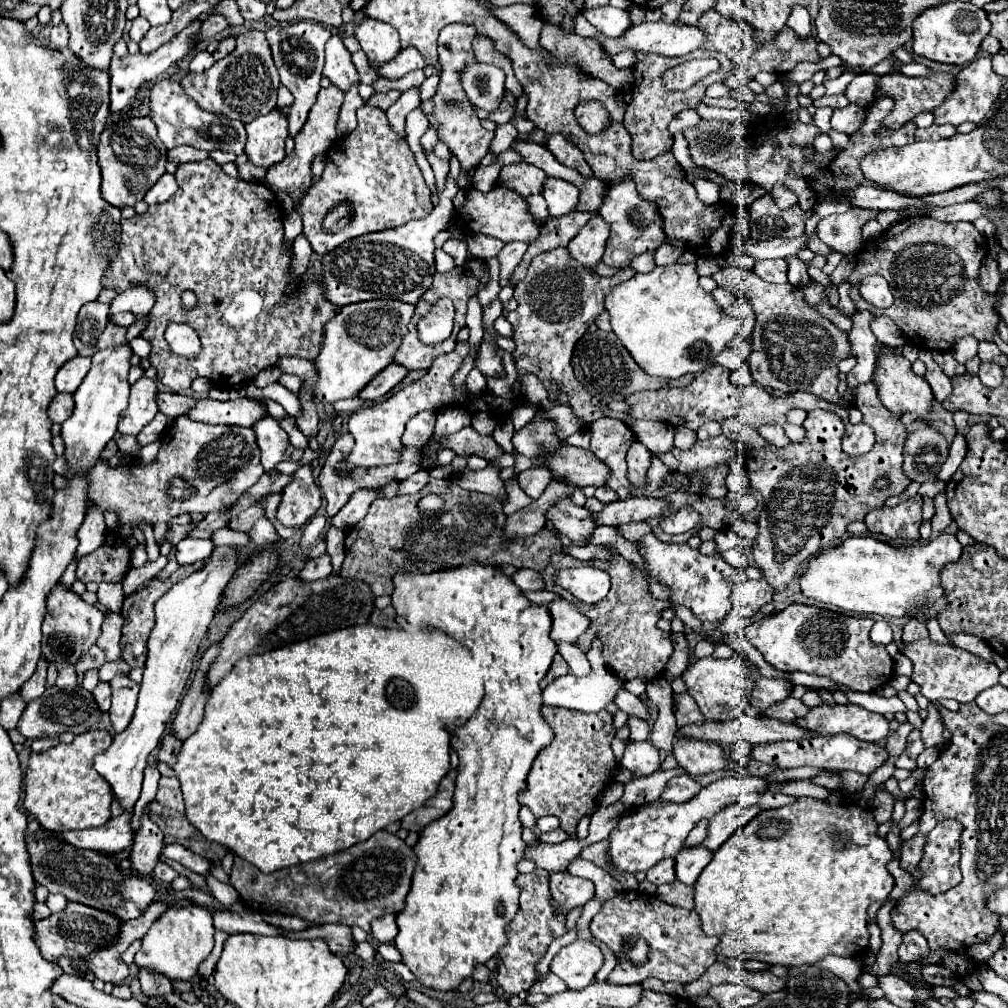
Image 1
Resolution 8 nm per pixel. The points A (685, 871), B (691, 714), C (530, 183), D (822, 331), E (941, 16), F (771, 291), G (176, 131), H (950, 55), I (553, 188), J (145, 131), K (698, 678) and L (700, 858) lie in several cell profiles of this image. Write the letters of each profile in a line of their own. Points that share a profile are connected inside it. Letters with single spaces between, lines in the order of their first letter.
A L
B
C
D F
E H
G
I
J
K

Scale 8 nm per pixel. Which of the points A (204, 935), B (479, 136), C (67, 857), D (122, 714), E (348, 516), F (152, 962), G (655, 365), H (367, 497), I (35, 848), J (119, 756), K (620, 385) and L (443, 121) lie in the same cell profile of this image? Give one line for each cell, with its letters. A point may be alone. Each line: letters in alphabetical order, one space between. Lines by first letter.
A F
B L
C I
D
E H
G
J
K

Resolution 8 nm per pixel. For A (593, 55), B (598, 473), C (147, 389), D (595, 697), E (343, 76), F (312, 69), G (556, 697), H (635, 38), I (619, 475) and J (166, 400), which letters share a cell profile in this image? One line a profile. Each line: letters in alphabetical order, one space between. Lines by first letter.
A
B
C
D G
E
F
H
I
J

